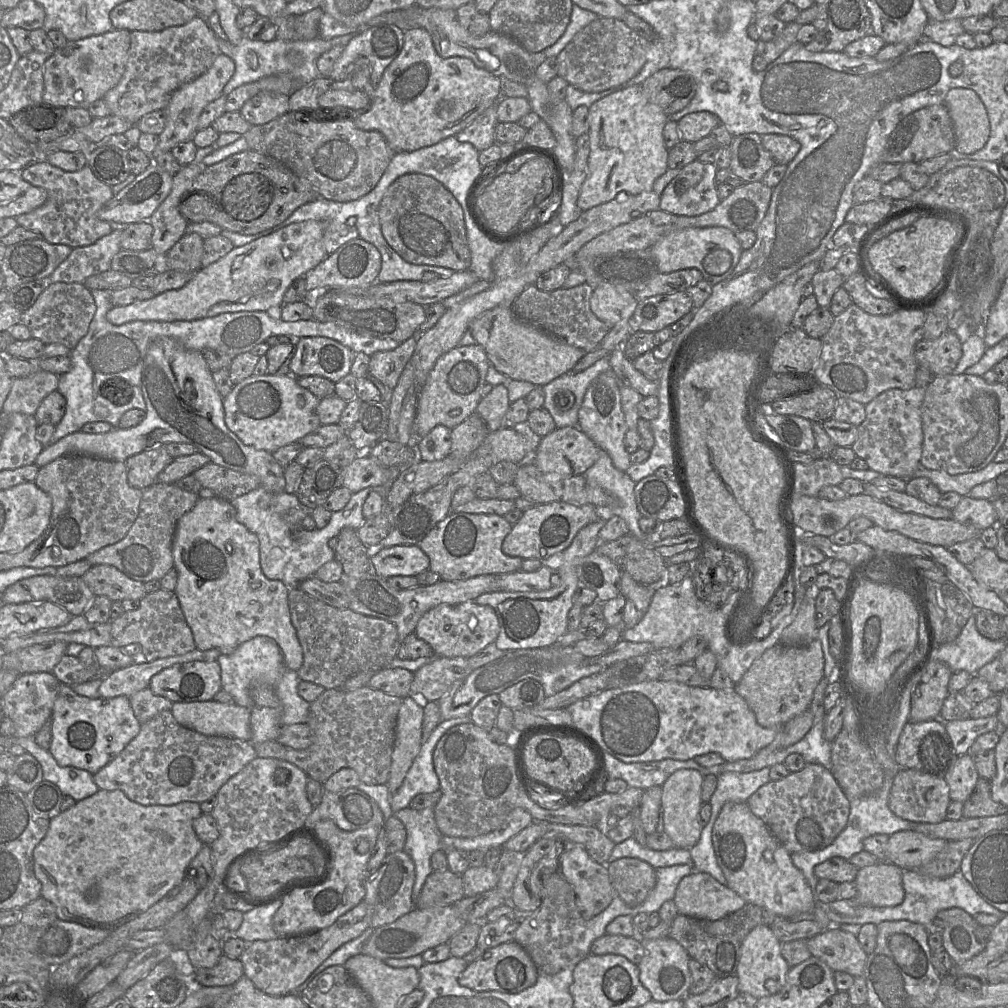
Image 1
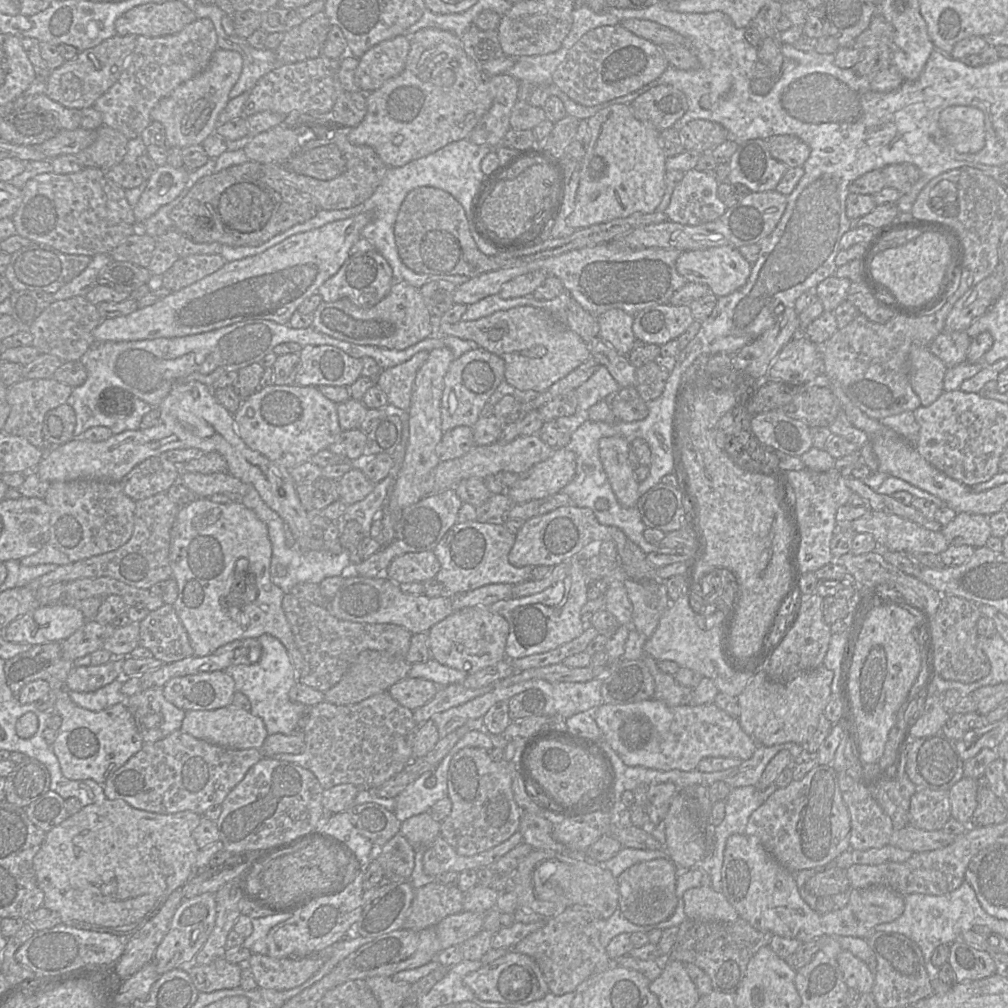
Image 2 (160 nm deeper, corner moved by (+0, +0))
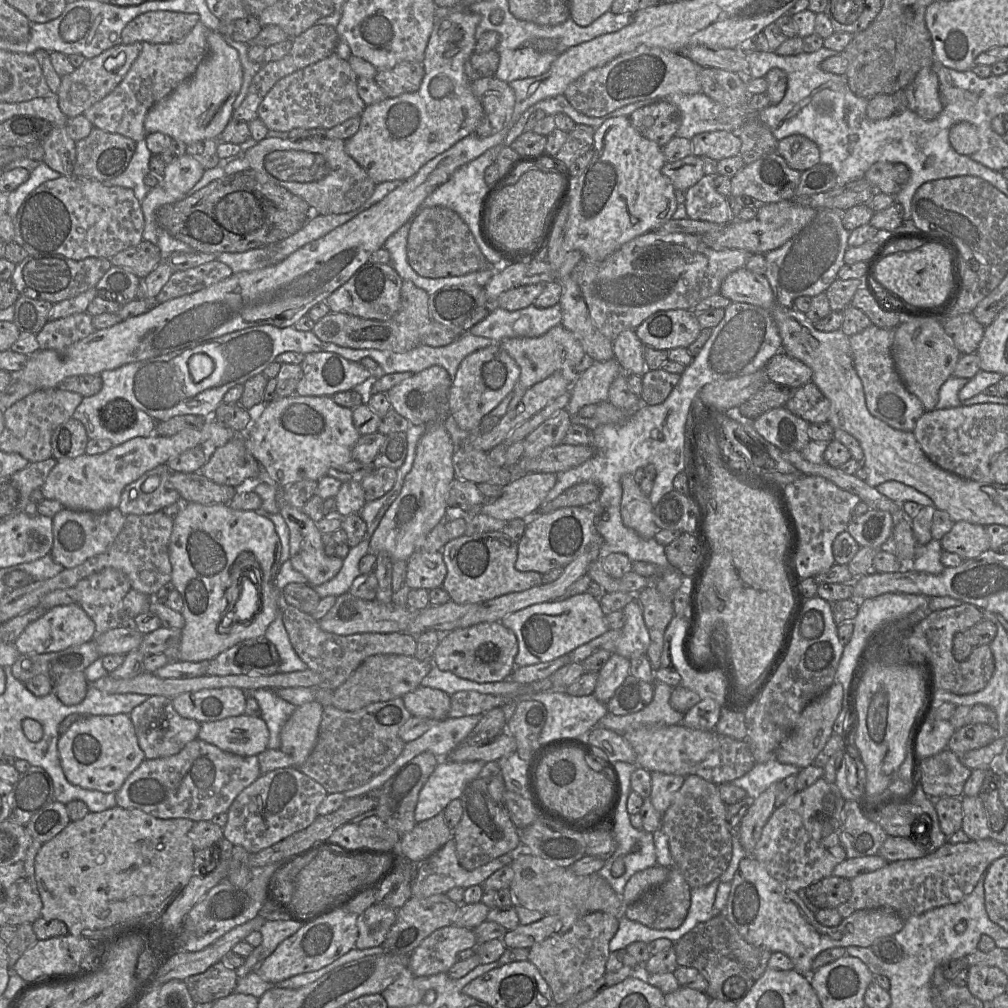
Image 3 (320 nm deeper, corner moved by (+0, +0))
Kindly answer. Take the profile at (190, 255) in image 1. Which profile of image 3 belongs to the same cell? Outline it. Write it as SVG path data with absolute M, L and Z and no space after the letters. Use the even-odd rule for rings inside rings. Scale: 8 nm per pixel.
M219 260L174 272L157 295L157 303L163 303L203 290L230 277L232 274L232 269Z

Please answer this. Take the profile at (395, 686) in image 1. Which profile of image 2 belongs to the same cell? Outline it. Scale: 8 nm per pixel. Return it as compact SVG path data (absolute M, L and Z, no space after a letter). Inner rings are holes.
M406 677L393 684L388 693L400 705L414 711L431 701L438 689L432 681Z

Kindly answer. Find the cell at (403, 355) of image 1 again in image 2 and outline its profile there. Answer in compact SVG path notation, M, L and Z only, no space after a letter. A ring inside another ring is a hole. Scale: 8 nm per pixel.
M420 351L406 362L379 372L378 386L386 394L390 406L408 412L417 371L428 357L428 351Z

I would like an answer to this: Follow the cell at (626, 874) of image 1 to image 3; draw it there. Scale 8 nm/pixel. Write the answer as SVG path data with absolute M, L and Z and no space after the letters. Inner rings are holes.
M671 867L662 885L628 905L625 912L630 920L652 929L677 929L687 916L690 902L690 886L681 873Z

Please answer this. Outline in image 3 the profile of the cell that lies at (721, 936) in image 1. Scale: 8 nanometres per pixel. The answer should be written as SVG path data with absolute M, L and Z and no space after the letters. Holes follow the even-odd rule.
M724 914L701 922L683 935L675 944L679 966L696 969L707 981L709 999L740 1002L767 969L772 954L766 948L745 941Z

